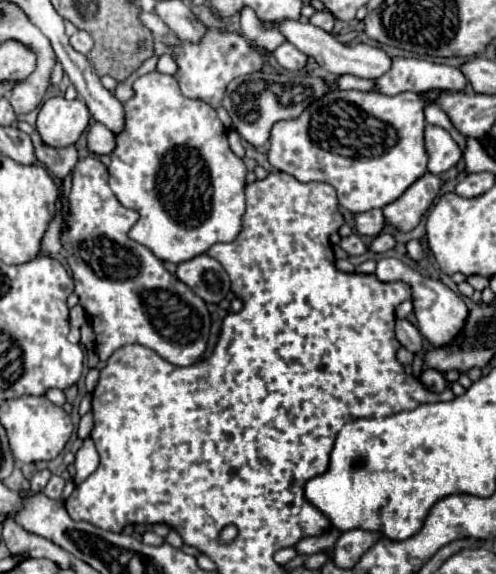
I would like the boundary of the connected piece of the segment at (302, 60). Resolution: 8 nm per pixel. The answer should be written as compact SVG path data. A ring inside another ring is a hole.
M282 43L276 51L274 51L274 57L276 57L276 61L284 67L284 69L288 69L288 71L300 71L300 69L304 69L304 65L306 65L306 55L302 53L302 51L298 51L294 45L290 45L290 43Z

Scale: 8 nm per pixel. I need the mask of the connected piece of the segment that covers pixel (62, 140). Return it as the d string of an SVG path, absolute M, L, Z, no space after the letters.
M50 97L38 113L36 129L42 133L42 141L50 147L74 145L86 131L90 113L78 99L66 101L64 97Z

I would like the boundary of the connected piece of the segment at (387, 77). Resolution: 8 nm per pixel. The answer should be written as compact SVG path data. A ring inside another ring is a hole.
M392 57L390 69L382 75L372 79L374 81L374 91L382 95L398 95L402 91L430 91L430 89L444 89L444 91L462 91L466 87L466 77L458 67L450 67L444 63L432 63L424 59L414 59L414 57Z

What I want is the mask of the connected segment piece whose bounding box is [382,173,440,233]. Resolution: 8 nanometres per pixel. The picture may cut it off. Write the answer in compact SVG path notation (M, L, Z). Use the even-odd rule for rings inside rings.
M432 173L422 175L414 185L406 189L406 193L400 199L382 209L386 225L404 233L412 231L420 223L422 215L434 203L438 191L440 191L440 177Z

